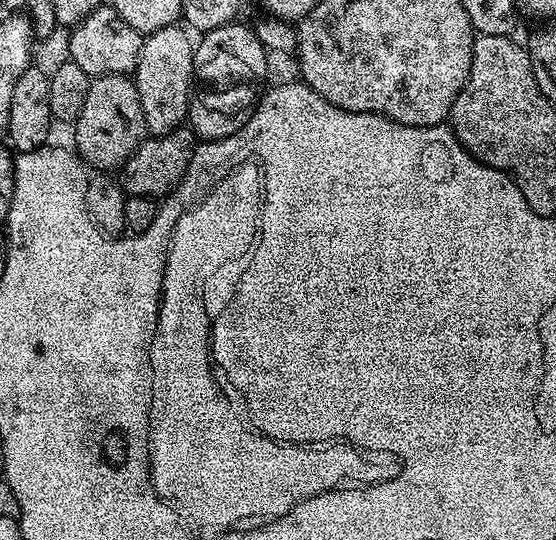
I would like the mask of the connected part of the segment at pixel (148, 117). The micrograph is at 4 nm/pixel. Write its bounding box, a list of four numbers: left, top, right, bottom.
[133,26,195,136]

